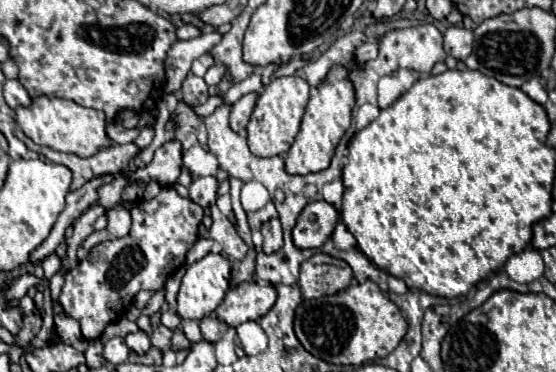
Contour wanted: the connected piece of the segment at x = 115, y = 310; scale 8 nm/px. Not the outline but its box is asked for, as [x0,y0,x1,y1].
[60,187,204,341]

